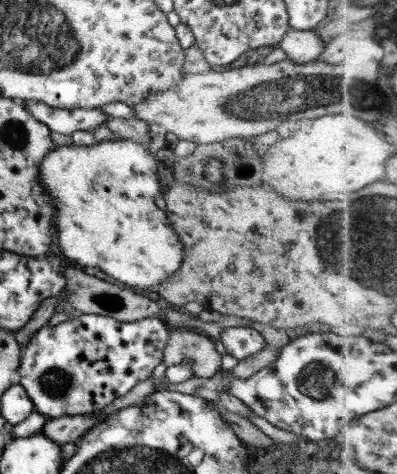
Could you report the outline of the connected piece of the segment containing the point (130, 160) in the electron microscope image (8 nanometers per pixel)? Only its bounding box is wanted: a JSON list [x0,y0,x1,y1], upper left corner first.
[39,140,183,290]

